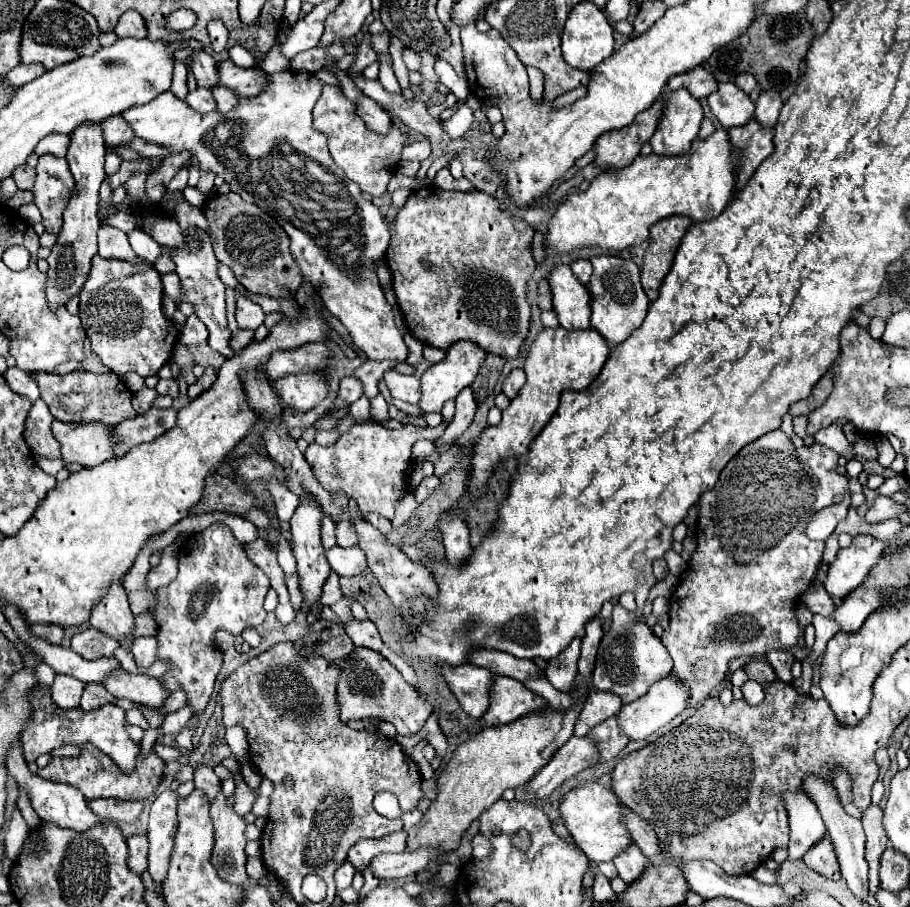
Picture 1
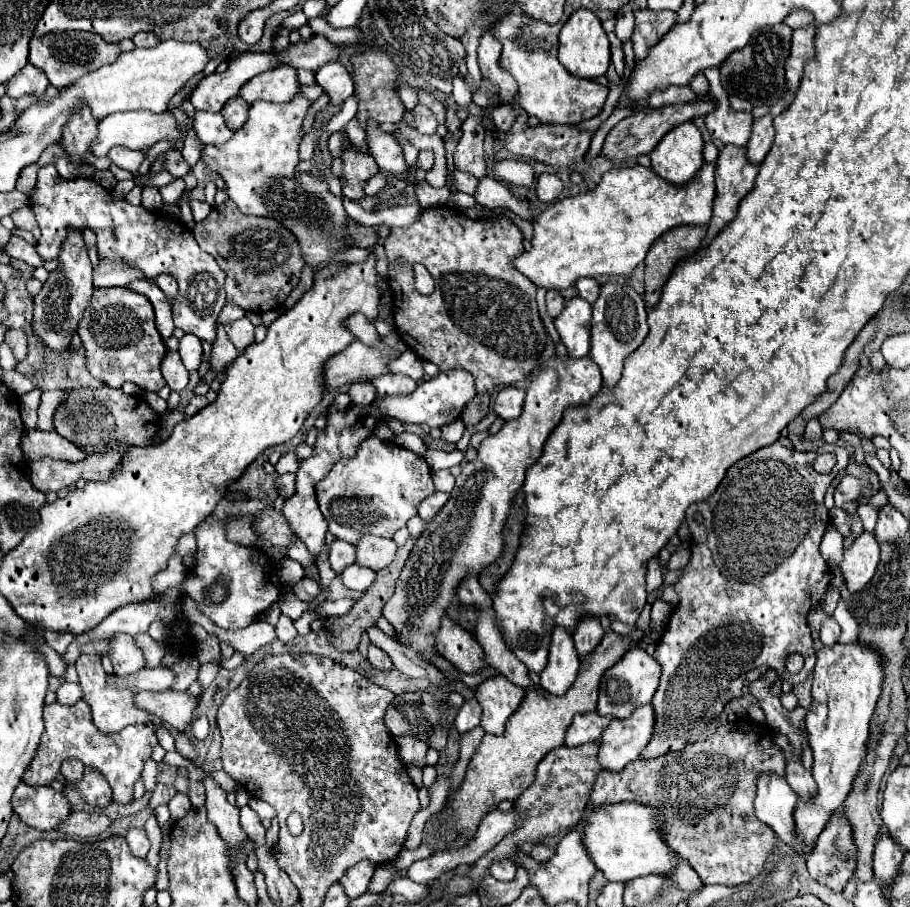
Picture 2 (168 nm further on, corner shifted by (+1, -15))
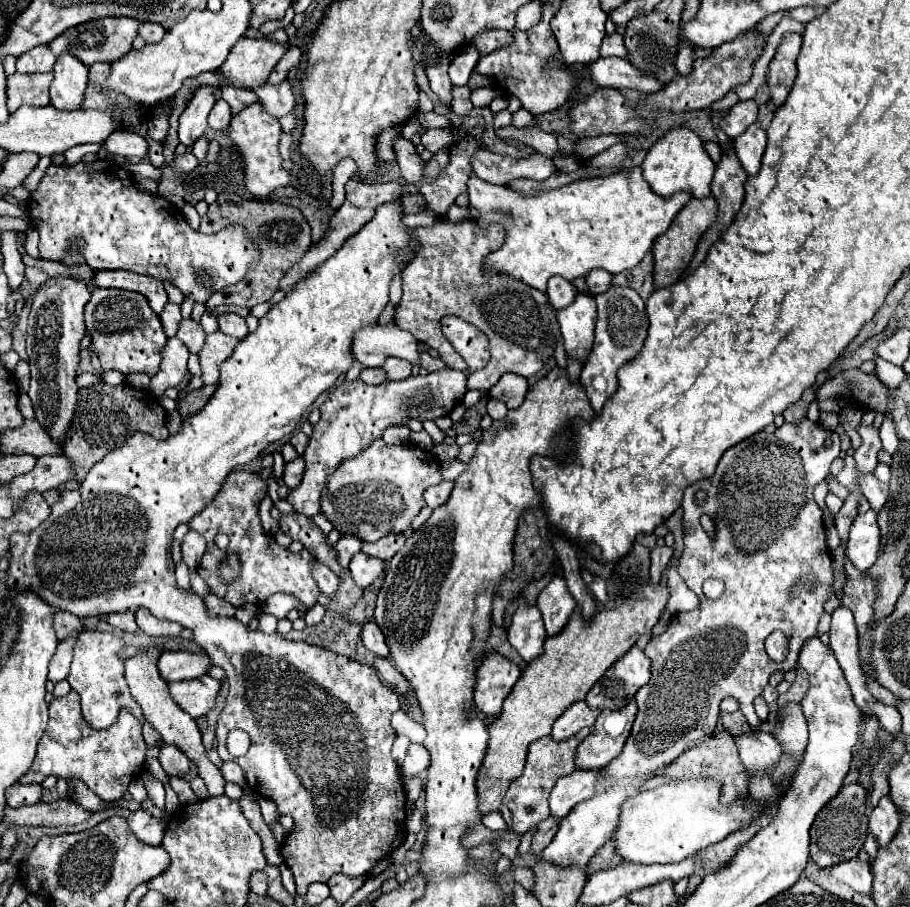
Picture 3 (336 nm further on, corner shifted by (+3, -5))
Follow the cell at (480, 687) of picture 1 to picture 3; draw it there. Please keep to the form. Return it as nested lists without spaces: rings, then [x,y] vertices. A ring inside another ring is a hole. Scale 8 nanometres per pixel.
[[[368,621],[362,627],[362,643],[366,649],[370,649],[374,655],[382,655],[382,657],[390,657],[390,649],[386,645],[386,639],[380,631],[380,627],[376,625],[376,621]]]

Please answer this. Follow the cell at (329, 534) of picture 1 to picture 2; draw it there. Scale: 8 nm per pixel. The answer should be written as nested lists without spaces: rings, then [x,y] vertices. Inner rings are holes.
[[[334,541],[332,545],[330,545],[330,565],[332,565],[332,569],[340,575],[348,565],[352,565],[352,563],[356,563],[356,547],[354,545],[350,545],[350,543],[346,543],[346,541]]]

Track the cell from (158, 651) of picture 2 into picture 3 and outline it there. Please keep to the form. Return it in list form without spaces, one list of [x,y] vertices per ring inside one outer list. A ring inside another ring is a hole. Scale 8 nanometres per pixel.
[[[126,611],[126,613],[110,613],[108,615],[108,623],[118,627],[120,631],[126,631],[126,633],[136,633],[140,631],[138,625],[136,625],[136,619],[134,619],[134,613],[132,611]]]

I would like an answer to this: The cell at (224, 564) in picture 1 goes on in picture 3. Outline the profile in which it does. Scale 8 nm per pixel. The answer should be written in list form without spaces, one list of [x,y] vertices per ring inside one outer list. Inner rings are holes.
[[[232,471],[214,501],[190,519],[190,529],[198,531],[208,541],[198,573],[206,581],[210,593],[230,601],[234,607],[242,607],[244,603],[262,605],[274,593],[292,593],[306,607],[312,607],[320,595],[320,589],[316,589],[316,583],[312,581],[314,557],[306,549],[290,553],[264,533],[258,517],[258,503],[264,495],[266,483],[260,475],[250,471]],[[216,533],[226,533],[230,537],[224,551],[214,545]]]

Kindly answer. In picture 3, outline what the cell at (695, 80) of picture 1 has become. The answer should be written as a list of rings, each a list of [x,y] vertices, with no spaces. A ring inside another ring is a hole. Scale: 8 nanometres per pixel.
[[[600,57],[590,65],[590,73],[592,79],[602,87],[628,87],[642,93],[656,93],[662,89],[656,77],[650,77],[620,57]]]

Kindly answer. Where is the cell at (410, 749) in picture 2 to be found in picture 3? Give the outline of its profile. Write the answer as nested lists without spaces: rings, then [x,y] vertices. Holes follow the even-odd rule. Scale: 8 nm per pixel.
[[[410,745],[408,755],[406,755],[404,763],[402,763],[402,775],[406,775],[406,777],[418,775],[428,767],[428,763],[430,763],[428,751],[422,745]]]

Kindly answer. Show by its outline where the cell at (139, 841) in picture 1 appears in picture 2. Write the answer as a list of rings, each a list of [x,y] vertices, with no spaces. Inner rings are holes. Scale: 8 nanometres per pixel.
[[[130,829],[128,835],[126,835],[126,841],[130,845],[132,855],[142,857],[142,859],[146,857],[146,853],[150,849],[150,841],[148,841],[148,835],[146,835],[144,829]]]

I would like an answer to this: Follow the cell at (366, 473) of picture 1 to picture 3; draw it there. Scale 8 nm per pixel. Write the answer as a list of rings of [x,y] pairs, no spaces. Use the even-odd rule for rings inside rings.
[[[378,437],[372,441],[372,445],[364,447],[356,457],[344,459],[340,467],[332,473],[332,477],[326,479],[326,487],[322,491],[322,513],[342,535],[354,535],[362,541],[376,541],[384,535],[402,533],[406,527],[410,527],[412,517],[416,517],[416,513],[426,505],[422,499],[424,489],[438,485],[440,481],[440,461],[434,457],[434,453],[416,449],[416,445],[412,443],[388,447]]]

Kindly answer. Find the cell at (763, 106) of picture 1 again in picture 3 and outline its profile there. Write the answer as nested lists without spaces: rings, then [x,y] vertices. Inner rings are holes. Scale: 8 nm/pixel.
[[[758,121],[754,125],[750,125],[740,137],[734,139],[736,155],[748,175],[758,173],[760,159],[764,155],[764,147],[766,147],[766,131],[760,127]]]

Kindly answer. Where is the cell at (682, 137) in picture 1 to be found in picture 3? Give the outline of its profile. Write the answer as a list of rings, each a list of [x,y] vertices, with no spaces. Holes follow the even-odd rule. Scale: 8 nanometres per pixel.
[[[674,125],[664,137],[660,137],[650,151],[646,153],[646,159],[642,163],[644,179],[650,183],[652,191],[668,197],[678,191],[692,193],[696,199],[704,199],[710,195],[710,181],[714,175],[714,161],[704,149],[702,139],[686,125]]]

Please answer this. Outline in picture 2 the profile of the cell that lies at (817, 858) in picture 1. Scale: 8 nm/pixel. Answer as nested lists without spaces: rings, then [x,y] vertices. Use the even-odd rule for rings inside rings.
[[[838,811],[838,815],[830,817],[830,821],[826,823],[824,831],[820,833],[812,853],[806,857],[810,877],[816,879],[822,885],[834,889],[834,891],[842,891],[846,887],[846,883],[852,879],[854,871],[856,871],[856,859],[858,859],[858,851],[854,847],[850,821],[842,815],[842,811]]]

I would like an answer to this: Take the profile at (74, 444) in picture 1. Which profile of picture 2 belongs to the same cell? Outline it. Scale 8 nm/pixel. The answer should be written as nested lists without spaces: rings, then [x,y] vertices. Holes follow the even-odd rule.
[[[28,429],[22,435],[22,453],[28,463],[42,457],[62,459],[62,461],[82,461],[86,455],[68,439],[60,437],[56,431],[40,431],[40,429]]]

